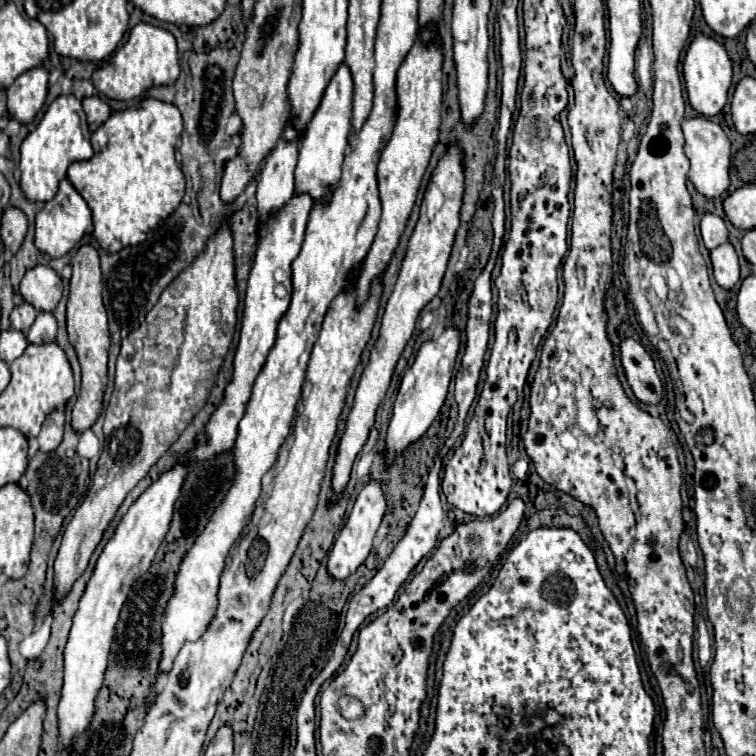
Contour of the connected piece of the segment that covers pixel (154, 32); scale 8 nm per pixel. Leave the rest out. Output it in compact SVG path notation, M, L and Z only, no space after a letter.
M140 22L130 30L126 44L118 48L108 60L104 60L92 72L92 84L108 98L132 100L142 96L152 86L174 84L178 74L180 74L180 66L178 66L176 38L164 28Z

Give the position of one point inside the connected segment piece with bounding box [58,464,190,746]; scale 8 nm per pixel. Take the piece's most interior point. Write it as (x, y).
(127, 555)

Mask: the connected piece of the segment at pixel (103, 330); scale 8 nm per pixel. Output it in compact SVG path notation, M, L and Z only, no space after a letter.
M80 246L72 258L72 280L70 280L70 296L68 296L68 338L76 348L80 366L82 366L82 388L78 400L72 408L72 428L76 432L88 430L102 412L102 396L106 386L106 362L110 348L110 330L108 316L102 302L102 276L100 276L100 258L94 246Z

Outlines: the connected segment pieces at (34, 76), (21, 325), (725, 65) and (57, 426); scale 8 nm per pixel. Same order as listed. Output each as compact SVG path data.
M44 66L20 74L8 88L8 112L22 124L32 122L48 94L48 70Z
M22 302L22 304L16 306L16 308L12 310L12 314L10 314L12 328L16 328L16 330L20 330L20 332L26 332L26 330L32 326L36 314L38 314L38 312L36 312L36 308L32 308L32 304Z
M696 34L682 60L682 74L690 106L702 116L716 116L724 108L728 100L728 88L732 84L732 62L728 58L726 48L710 36Z
M52 410L38 434L38 444L42 452L52 452L58 448L64 434L64 410Z

